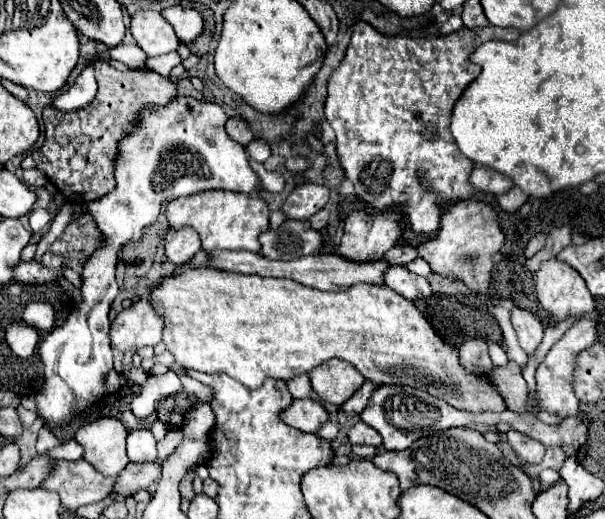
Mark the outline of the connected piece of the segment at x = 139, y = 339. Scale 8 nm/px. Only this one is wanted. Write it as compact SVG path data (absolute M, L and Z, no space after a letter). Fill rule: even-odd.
M152 289L134 301L128 309L124 309L110 327L110 341L112 347L120 351L142 349L146 345L156 345L162 339L164 319L156 313L152 305Z

